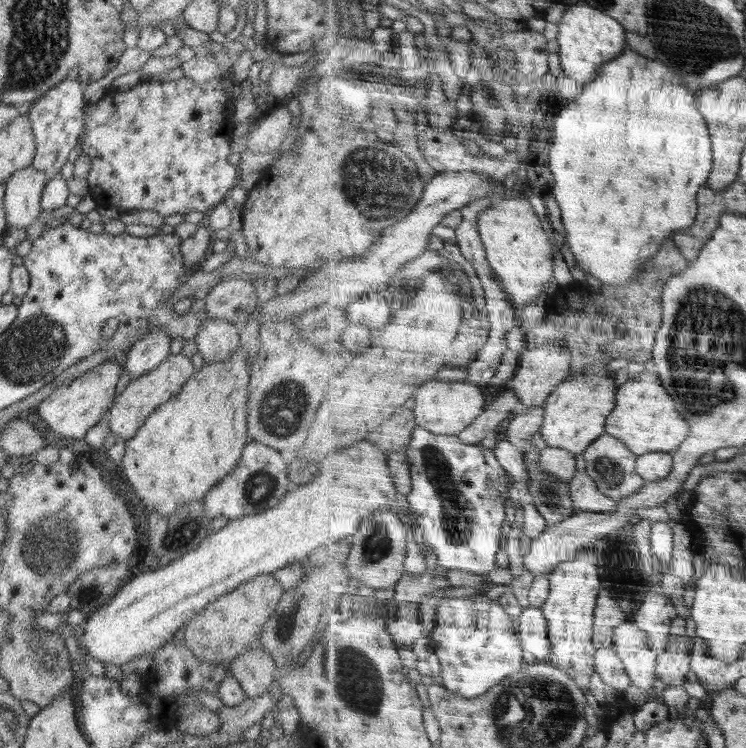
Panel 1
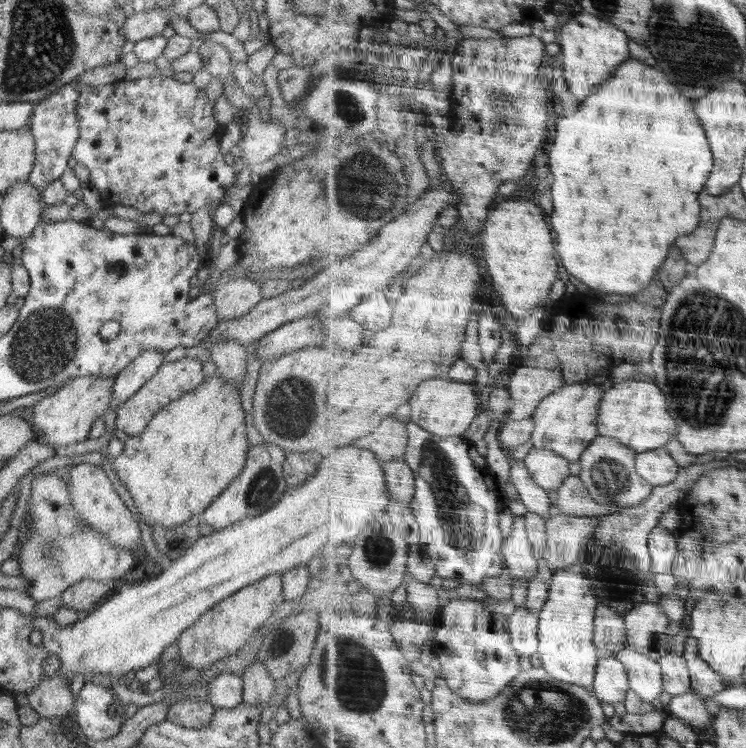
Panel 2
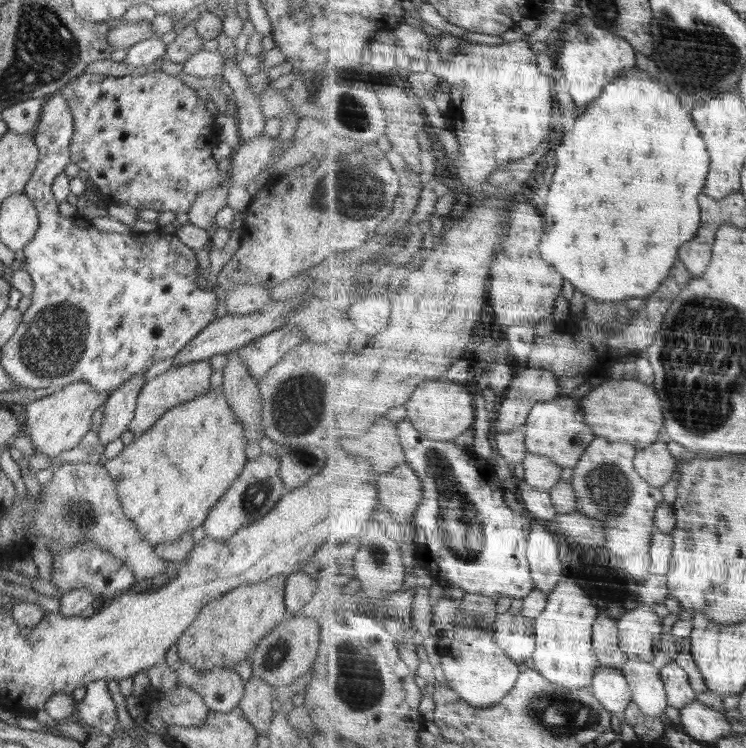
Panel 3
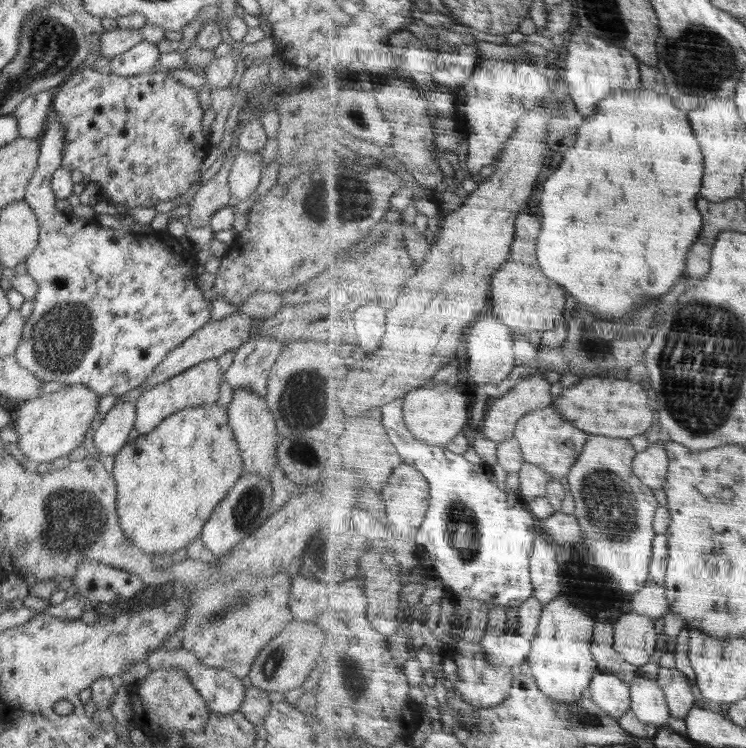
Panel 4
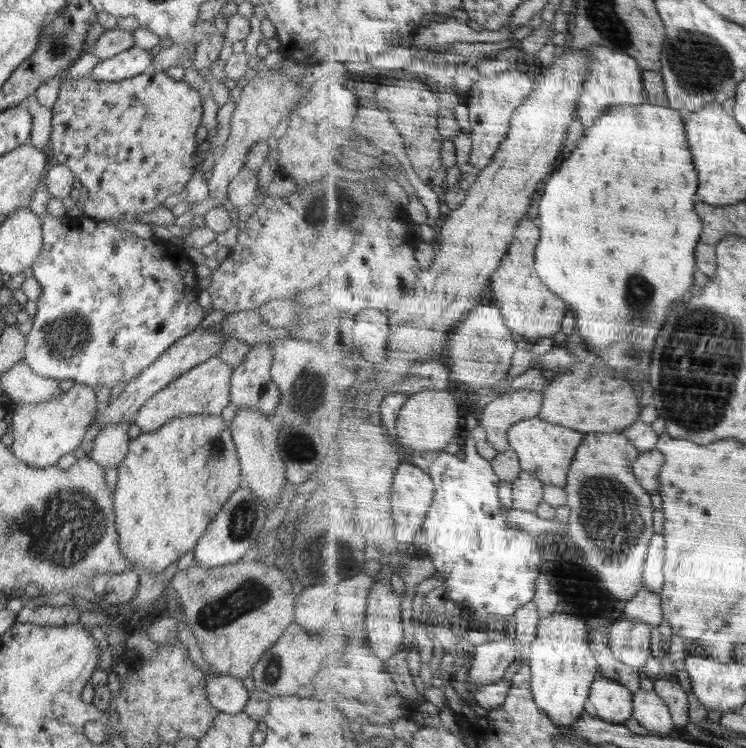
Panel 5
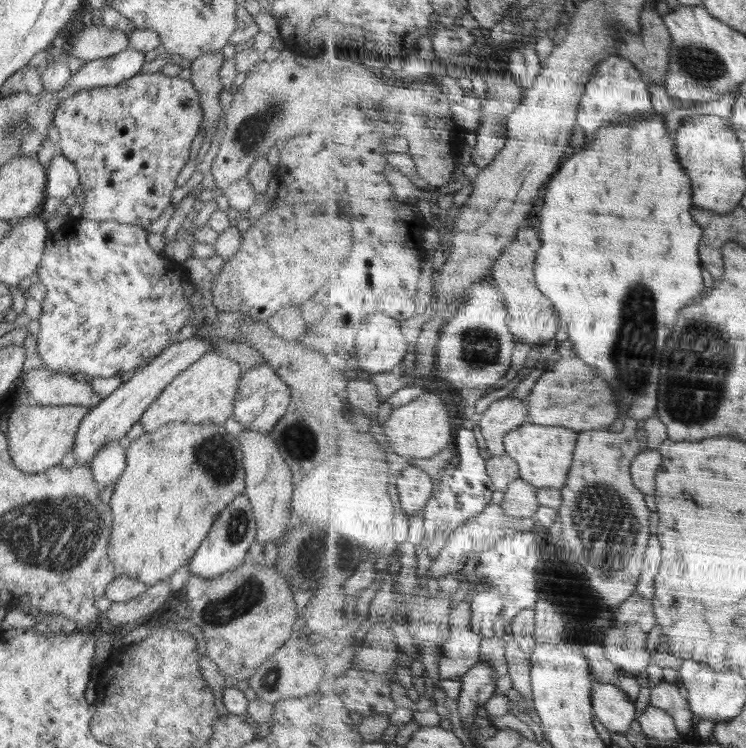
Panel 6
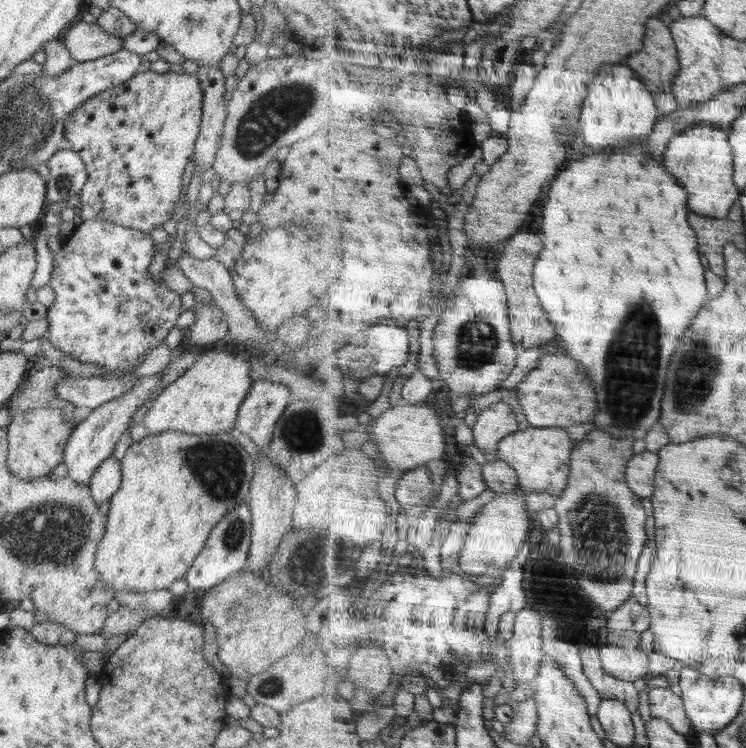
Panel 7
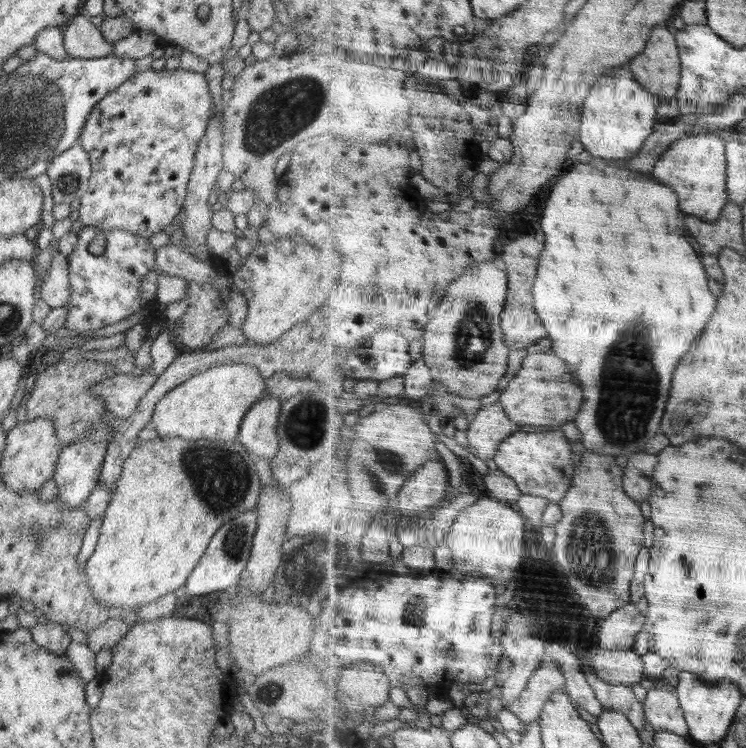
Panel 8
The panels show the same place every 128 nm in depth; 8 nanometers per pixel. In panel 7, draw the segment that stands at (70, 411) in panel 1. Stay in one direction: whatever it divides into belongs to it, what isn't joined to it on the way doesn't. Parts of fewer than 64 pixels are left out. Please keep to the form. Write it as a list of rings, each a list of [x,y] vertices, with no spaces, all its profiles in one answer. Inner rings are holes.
[[[39,408],[27,411],[16,410],[7,429],[7,465],[19,479],[29,481],[50,476],[53,469],[62,463],[64,448],[74,430],[64,420],[60,409]]]

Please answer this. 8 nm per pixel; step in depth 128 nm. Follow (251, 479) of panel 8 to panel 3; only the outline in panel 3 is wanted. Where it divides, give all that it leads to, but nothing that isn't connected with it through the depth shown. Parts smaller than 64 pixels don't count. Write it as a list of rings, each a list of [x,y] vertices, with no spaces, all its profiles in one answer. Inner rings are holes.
[[[210,389],[206,394],[200,394],[192,400],[180,403],[167,410],[144,434],[134,437],[130,444],[126,444],[124,450],[115,458],[102,461],[103,467],[109,472],[112,482],[117,488],[125,515],[134,523],[134,526],[143,534],[144,540],[152,546],[163,542],[176,542],[182,534],[192,531],[204,524],[210,509],[220,500],[220,497],[228,490],[228,487],[238,478],[244,466],[247,465],[245,430],[243,424],[236,418],[234,411],[230,408],[228,401],[219,390]]]

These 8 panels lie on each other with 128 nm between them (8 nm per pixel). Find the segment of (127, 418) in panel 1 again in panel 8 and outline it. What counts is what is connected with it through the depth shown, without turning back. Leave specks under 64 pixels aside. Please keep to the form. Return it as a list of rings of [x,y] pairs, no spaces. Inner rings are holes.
[[[221,364],[203,371],[170,390],[156,403],[151,419],[160,437],[233,441],[238,439],[239,424],[247,410],[269,394],[266,391],[266,380],[250,364]]]

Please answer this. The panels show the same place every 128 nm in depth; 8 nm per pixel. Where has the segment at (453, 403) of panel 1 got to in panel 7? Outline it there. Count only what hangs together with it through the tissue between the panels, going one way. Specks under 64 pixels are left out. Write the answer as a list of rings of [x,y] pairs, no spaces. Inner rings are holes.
[[[402,403],[382,413],[373,427],[379,440],[380,455],[386,460],[393,477],[419,469],[435,460],[446,458],[446,436],[440,414],[426,404]]]

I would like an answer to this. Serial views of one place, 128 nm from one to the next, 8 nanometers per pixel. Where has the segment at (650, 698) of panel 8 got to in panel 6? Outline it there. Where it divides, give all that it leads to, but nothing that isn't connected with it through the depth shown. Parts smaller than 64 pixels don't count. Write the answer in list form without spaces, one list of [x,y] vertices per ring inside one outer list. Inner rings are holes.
[[[663,680],[653,689],[652,705],[666,709],[674,718],[679,731],[688,732],[694,726],[694,711],[690,701],[680,692],[680,686]]]

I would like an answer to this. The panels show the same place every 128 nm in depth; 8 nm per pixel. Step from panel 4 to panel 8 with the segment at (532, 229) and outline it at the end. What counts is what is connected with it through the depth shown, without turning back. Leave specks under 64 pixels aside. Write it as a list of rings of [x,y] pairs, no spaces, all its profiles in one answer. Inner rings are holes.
[[[526,236],[526,238],[518,238],[512,241],[512,244],[504,247],[504,253],[501,262],[509,272],[512,288],[509,289],[509,297],[506,312],[504,312],[504,332],[508,338],[508,344],[512,346],[512,351],[530,350],[531,346],[538,344],[540,340],[548,338],[548,330],[544,320],[538,316],[536,305],[534,302],[534,282],[538,278],[538,266],[544,252],[544,244],[534,238],[534,236]],[[516,340],[516,346],[514,346]]]

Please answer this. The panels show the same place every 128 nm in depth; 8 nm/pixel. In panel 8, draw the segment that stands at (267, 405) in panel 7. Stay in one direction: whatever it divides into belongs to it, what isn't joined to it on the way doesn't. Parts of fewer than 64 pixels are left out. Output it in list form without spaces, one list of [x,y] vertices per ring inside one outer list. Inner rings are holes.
[[[266,394],[247,410],[240,425],[238,439],[255,460],[271,462],[278,454],[276,427],[281,409],[278,397]]]

